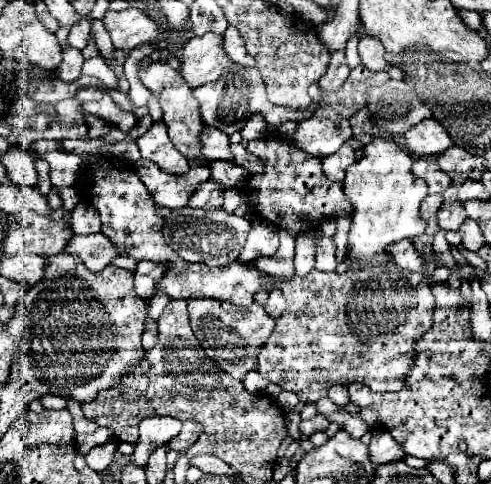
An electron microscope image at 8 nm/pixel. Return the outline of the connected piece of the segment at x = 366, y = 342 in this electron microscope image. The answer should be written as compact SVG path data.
M396 263L366 265L364 271L352 275L310 271L306 277L292 277L280 285L284 297L292 297L288 311L276 319L274 331L266 345L260 349L258 371L269 379L279 379L285 391L294 391L300 401L318 401L328 393L332 385L362 383L372 391L400 391L404 375L412 365L412 347L416 339L432 327L434 295L430 291L430 279L422 273L410 273Z

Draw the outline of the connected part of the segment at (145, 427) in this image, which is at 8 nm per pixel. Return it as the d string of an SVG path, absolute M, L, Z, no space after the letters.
M148 417L140 423L140 439L134 445L134 453L130 457L130 461L136 467L146 467L150 453L156 447L166 445L170 439L174 439L182 429L182 421L180 419L172 419L172 417Z

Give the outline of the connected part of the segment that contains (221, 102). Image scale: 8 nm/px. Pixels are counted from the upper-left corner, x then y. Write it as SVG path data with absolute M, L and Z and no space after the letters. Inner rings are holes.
M234 65L228 69L228 75L224 75L224 79L218 79L216 83L208 83L208 85L194 89L194 97L200 101L204 123L218 127L226 135L240 131L246 125L246 121L252 117L252 113L256 113L256 111L264 113L266 123L274 125L274 127L280 127L280 123L284 123L284 121L298 121L298 113L302 113L302 111L292 111L292 109L276 107L276 105L268 103L266 87L264 87L262 75L256 67Z

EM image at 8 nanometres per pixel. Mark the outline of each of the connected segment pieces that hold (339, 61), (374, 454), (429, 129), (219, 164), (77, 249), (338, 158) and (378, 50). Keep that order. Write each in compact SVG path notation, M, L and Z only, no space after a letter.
M332 51L330 67L328 67L326 75L318 81L318 87L324 89L324 91L336 91L336 89L340 89L344 85L348 73L350 73L350 67L346 63L344 51Z
M388 431L372 433L372 441L368 445L368 453L370 453L370 463L374 467L378 467L382 463L388 463L388 461L398 461L398 459L406 457L404 449L396 443L396 439L390 437Z
M426 119L404 133L408 151L416 155L440 155L454 145L446 129L436 119Z
M212 161L210 171L212 171L212 177L222 187L236 187L238 183L248 179L248 173L240 165L236 165L232 161Z
M104 233L74 235L68 249L64 251L78 255L84 261L84 265L92 271L100 271L108 267L116 257L120 257L120 253L116 253L116 247Z
M344 143L344 147L340 147L340 151L336 151L336 153L330 155L330 157L324 157L322 167L324 167L324 173L326 173L326 177L328 177L330 181L342 183L346 169L348 169L354 161L356 161L356 159L354 159L354 149L352 149L348 143Z
M362 37L358 43L358 53L362 63L366 65L366 69L370 71L386 71L390 69L390 63L384 59L384 47L380 43L380 39L376 37Z

